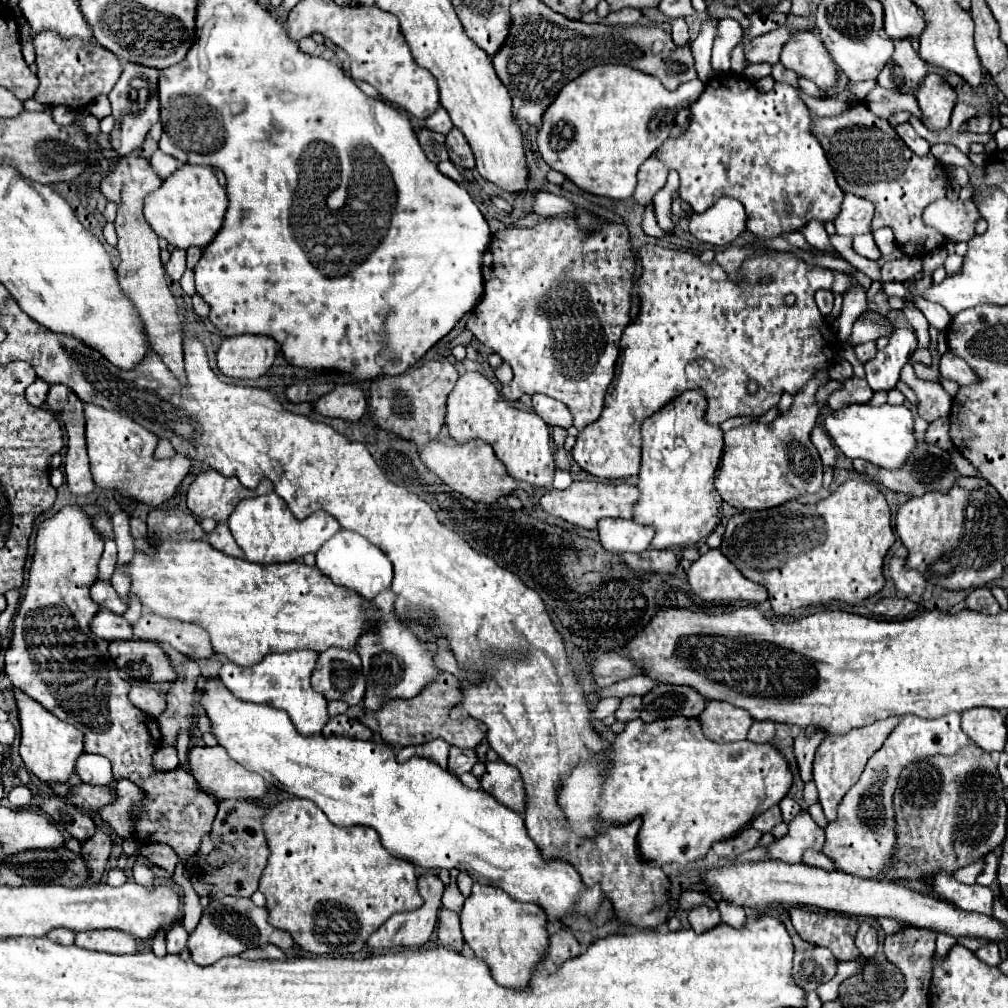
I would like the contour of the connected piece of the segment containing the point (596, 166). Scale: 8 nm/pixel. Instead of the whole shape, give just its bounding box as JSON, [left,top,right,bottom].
[537,65,681,199]

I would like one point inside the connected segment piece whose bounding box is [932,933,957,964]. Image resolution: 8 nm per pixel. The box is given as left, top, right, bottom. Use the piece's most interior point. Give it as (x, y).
(944, 942)

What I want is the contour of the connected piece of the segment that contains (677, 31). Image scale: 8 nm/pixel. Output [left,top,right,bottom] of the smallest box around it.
[669,19,689,47]

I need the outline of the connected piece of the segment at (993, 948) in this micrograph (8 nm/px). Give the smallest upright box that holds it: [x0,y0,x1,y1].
[975,943,999,967]

